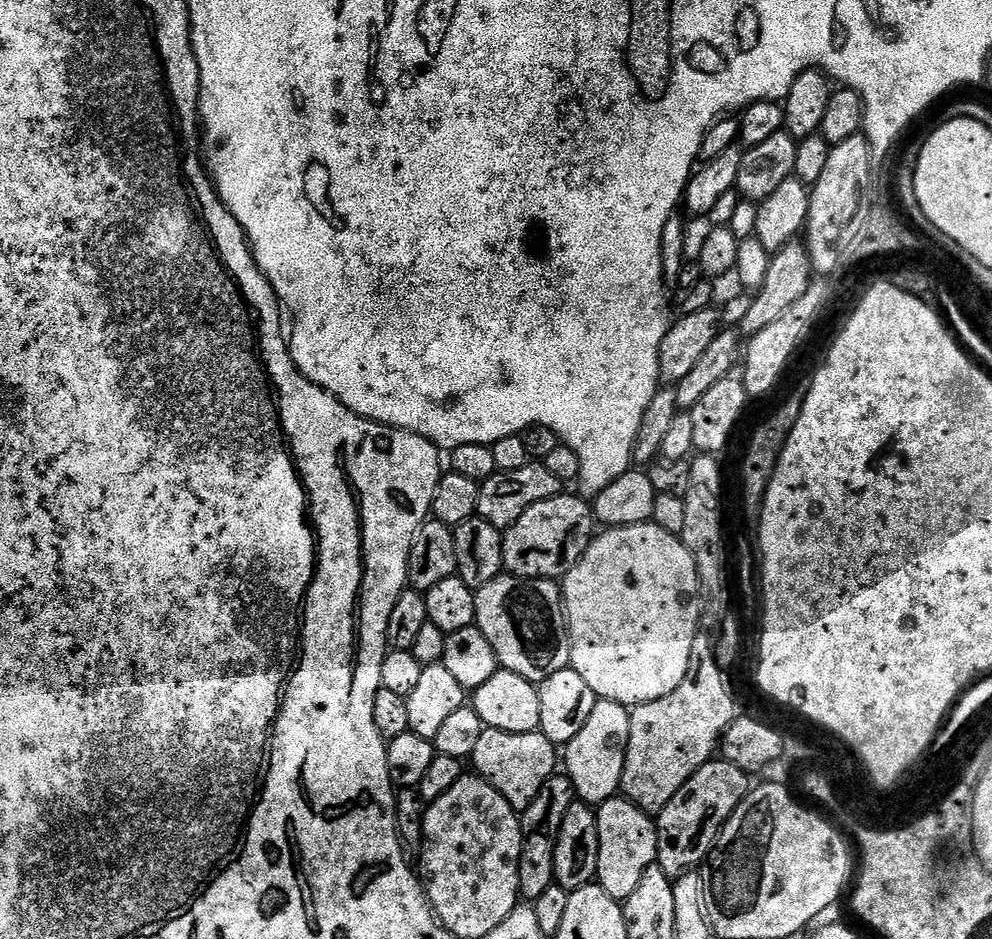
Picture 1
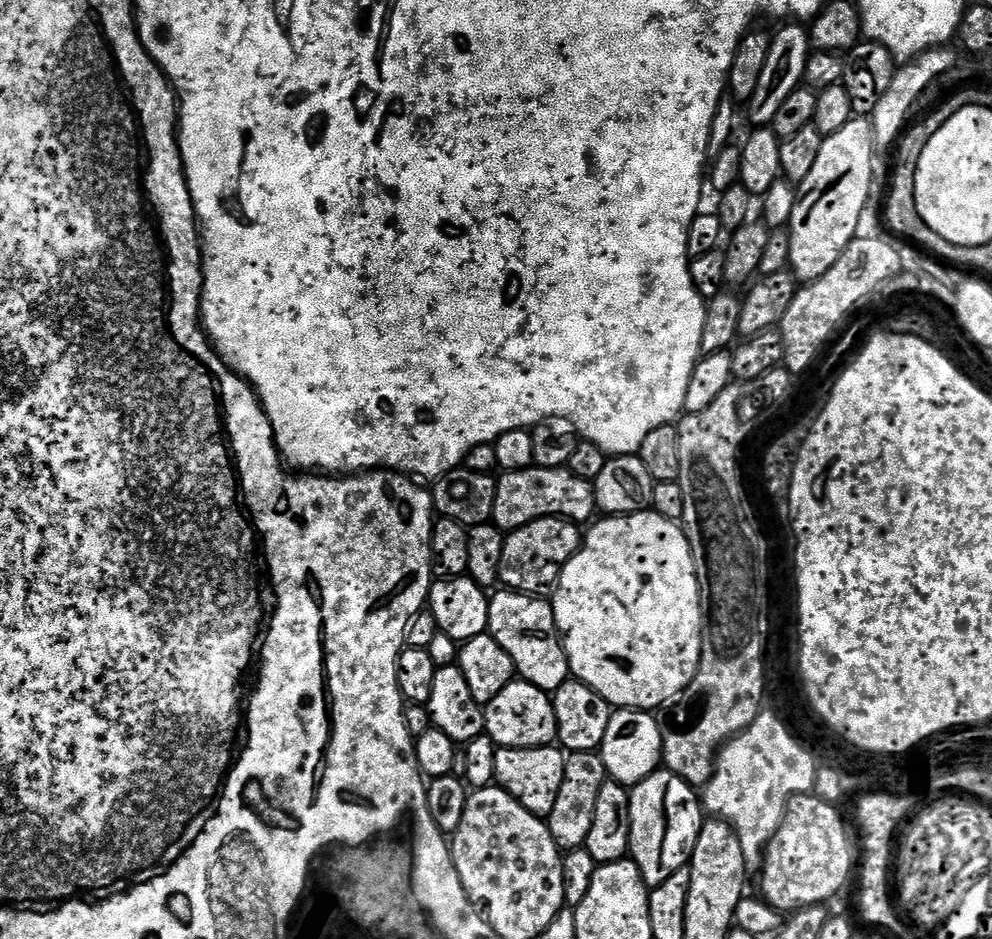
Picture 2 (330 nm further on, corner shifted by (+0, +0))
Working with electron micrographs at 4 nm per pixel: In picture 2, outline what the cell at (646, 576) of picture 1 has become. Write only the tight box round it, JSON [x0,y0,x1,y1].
[550,510,706,709]

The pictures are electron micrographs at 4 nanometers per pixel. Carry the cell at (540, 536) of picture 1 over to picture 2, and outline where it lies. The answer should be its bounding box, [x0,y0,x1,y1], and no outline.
[500,516,582,594]

